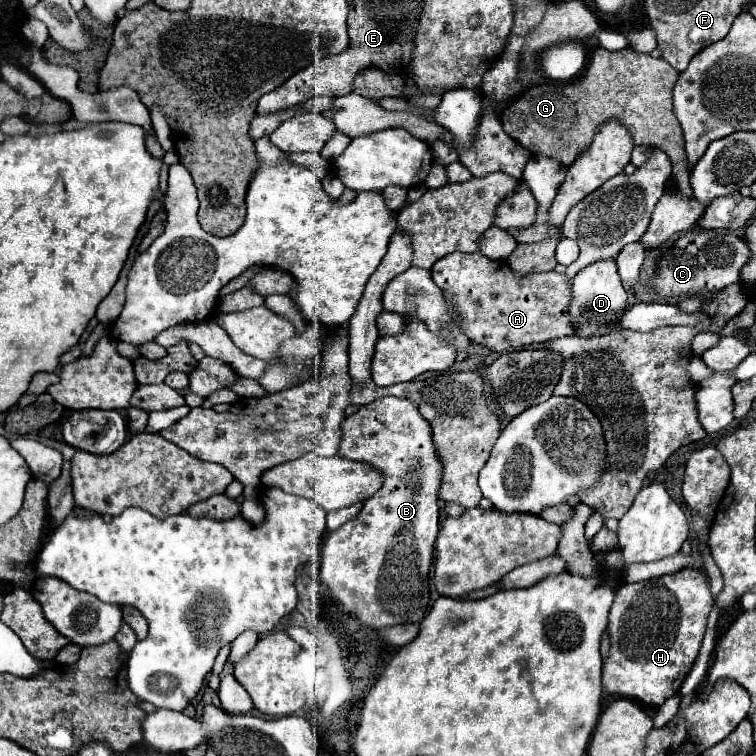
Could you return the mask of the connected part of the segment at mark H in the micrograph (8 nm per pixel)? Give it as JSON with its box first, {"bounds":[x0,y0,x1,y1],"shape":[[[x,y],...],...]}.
{"bounds":[602,569,714,707],"shape":[[[682,569],[678,573],[662,575],[658,579],[648,579],[642,583],[624,583],[618,589],[614,605],[610,609],[610,653],[602,673],[604,689],[608,693],[636,699],[654,707],[660,707],[668,697],[674,697],[680,691],[688,671],[692,669],[694,659],[698,657],[712,605],[714,599],[710,593],[708,577],[700,569]]]}

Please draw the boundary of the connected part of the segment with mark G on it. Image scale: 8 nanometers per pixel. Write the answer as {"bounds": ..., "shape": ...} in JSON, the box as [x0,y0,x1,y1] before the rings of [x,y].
{"bounds":[500,47,692,193],"shape":[[[600,47],[594,51],[590,67],[580,75],[580,79],[568,83],[546,81],[530,85],[518,99],[502,109],[500,121],[504,131],[532,155],[552,157],[564,167],[570,167],[576,157],[590,147],[598,127],[614,119],[630,131],[634,145],[652,145],[662,149],[674,165],[678,187],[692,193],[688,187],[684,135],[672,111],[672,89],[676,79],[678,71],[664,59],[640,55],[628,47],[619,51]]]}

